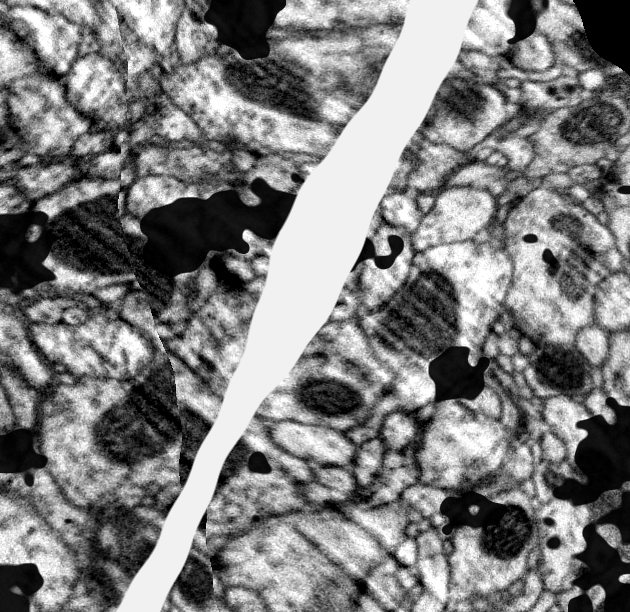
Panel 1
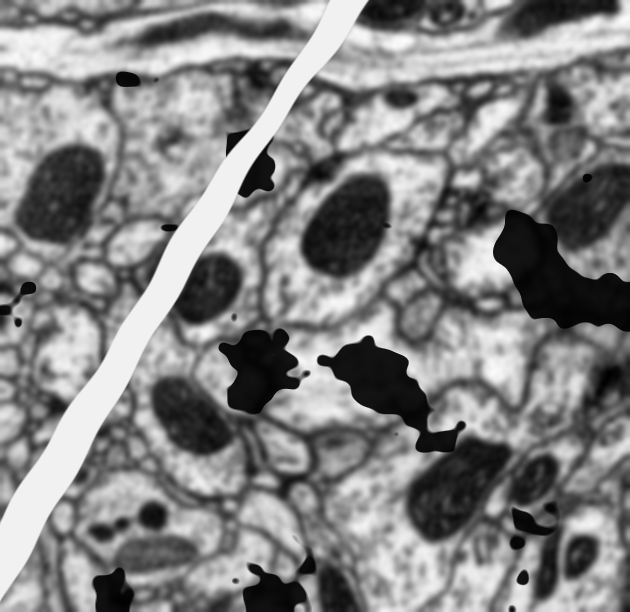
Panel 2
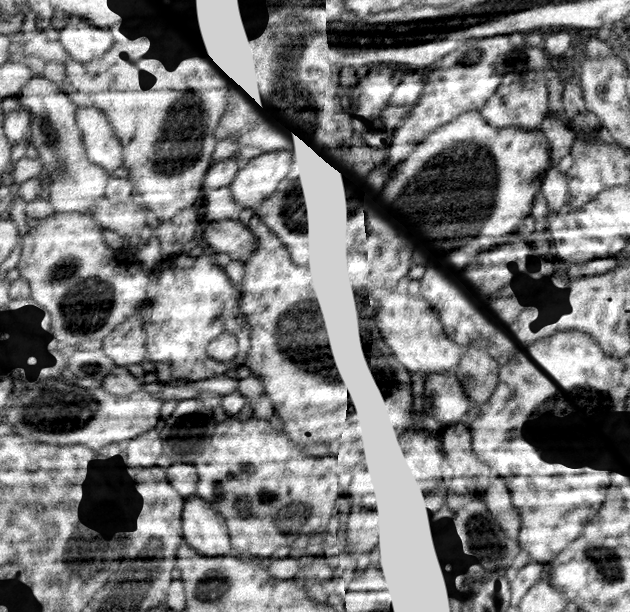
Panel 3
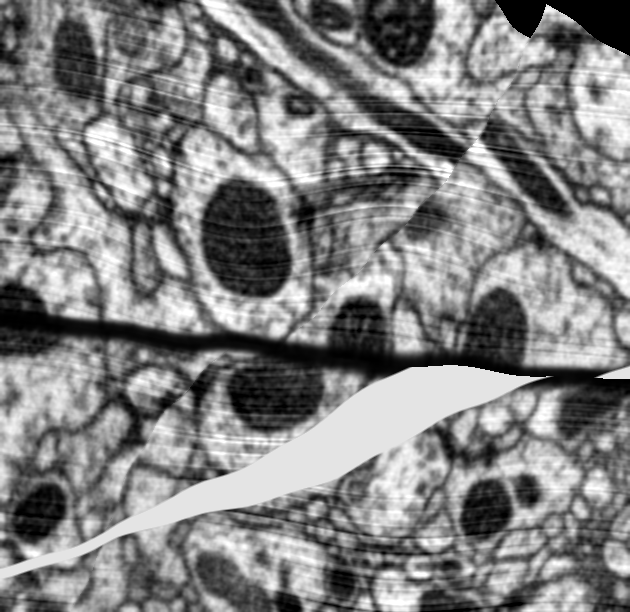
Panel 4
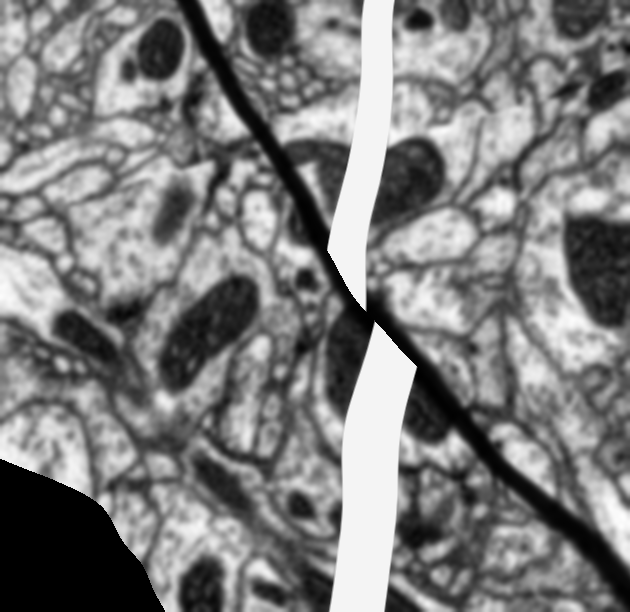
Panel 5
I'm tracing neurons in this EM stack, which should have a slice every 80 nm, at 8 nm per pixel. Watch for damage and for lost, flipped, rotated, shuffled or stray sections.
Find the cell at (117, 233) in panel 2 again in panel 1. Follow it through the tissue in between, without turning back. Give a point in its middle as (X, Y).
(323, 446)

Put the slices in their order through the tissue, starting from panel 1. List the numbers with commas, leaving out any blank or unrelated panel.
1, 5, 3, 4, 2

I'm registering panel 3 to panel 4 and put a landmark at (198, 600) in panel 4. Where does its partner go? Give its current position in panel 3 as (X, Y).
(287, 547)

